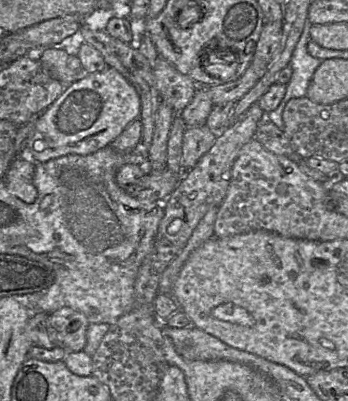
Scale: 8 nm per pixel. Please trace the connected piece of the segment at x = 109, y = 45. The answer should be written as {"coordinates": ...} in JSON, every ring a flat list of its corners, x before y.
{"coordinates":[[83,24,79,31,84,43,87,43,97,49,101,53,106,65,108,67,115,68,136,89,141,101,141,143,149,147,154,133,156,113,160,105,160,95,155,85,153,65,150,64,145,56,143,56,138,50,134,49,127,43,111,37,105,30,92,31]]}

